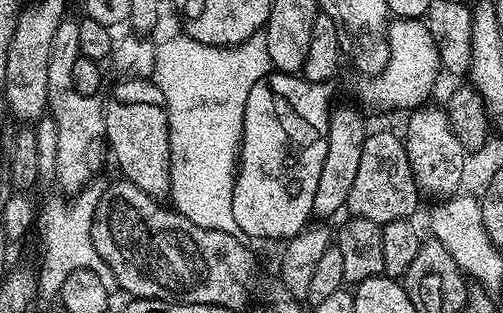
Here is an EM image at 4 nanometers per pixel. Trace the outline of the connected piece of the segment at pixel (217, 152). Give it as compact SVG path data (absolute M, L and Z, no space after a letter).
M263 31L256 32L249 40L233 48L218 48L198 42L194 38L177 34L169 40L160 40L156 46L156 65L151 79L162 90L168 107L170 130L170 184L171 207L181 212L194 226L206 230L222 230L234 238L244 240L242 226L234 219L232 191L236 185L236 169L240 155L240 140L244 137L244 111L246 98L254 90L258 78L273 71L270 50L266 50Z

